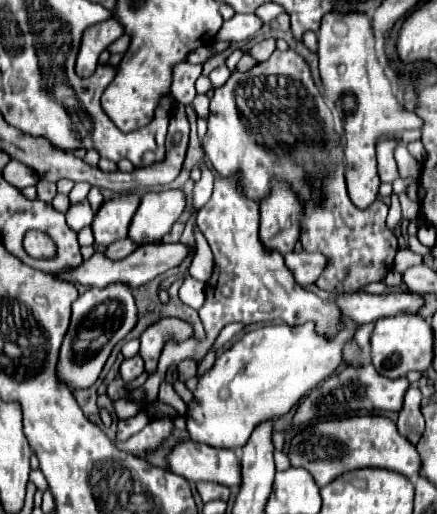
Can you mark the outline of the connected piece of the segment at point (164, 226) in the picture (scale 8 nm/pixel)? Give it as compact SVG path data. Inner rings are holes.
M166 189L166 191L148 191L138 211L130 223L128 237L136 243L146 243L154 239L162 239L174 221L182 215L186 207L186 193L182 189Z

